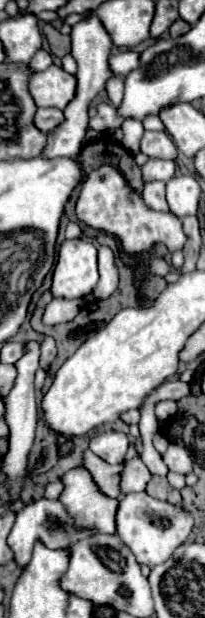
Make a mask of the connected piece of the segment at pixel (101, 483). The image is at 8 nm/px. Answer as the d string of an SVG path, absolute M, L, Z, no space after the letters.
M91 450L85 452L85 460L83 466L91 472L95 484L99 486L99 490L111 498L117 498L121 494L119 490L119 478L123 472L123 464L107 464L103 462L99 456L95 456Z

